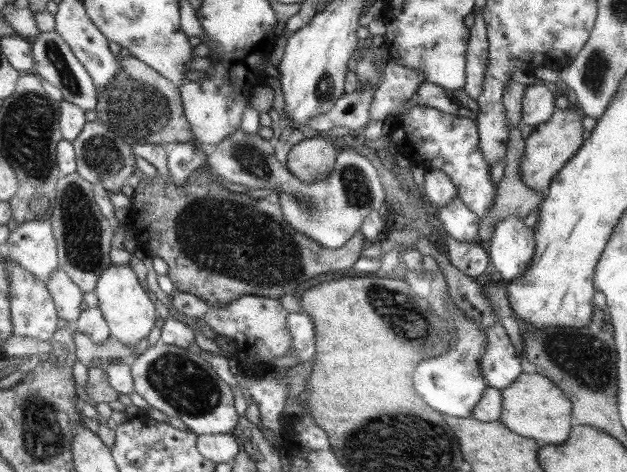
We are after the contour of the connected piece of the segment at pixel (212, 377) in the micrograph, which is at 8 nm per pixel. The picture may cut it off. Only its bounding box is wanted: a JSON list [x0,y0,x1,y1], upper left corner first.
[131,342,238,435]

